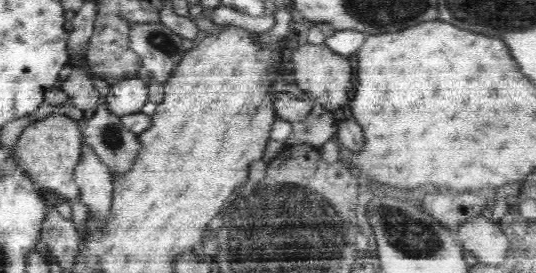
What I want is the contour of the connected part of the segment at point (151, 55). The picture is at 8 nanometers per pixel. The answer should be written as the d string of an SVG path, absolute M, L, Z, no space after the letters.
M153 23L133 25L131 35L131 50L140 56L142 66L149 70L152 82L162 84L171 78L175 68L182 62L183 55L186 53L182 47L183 38L171 31L166 25Z

